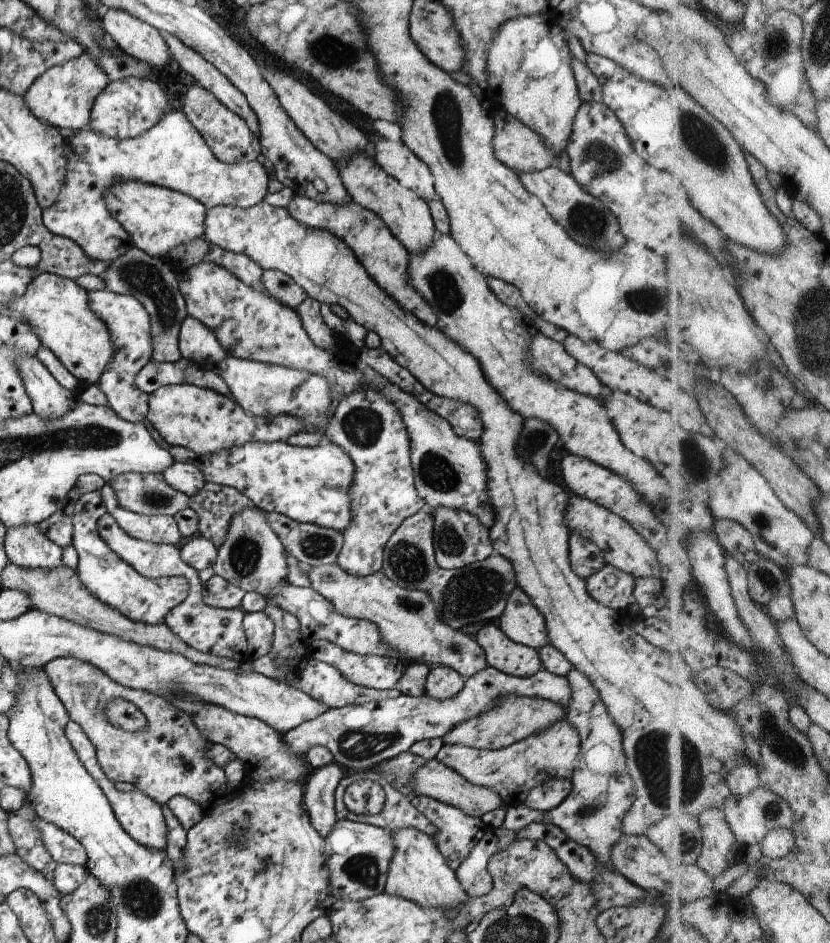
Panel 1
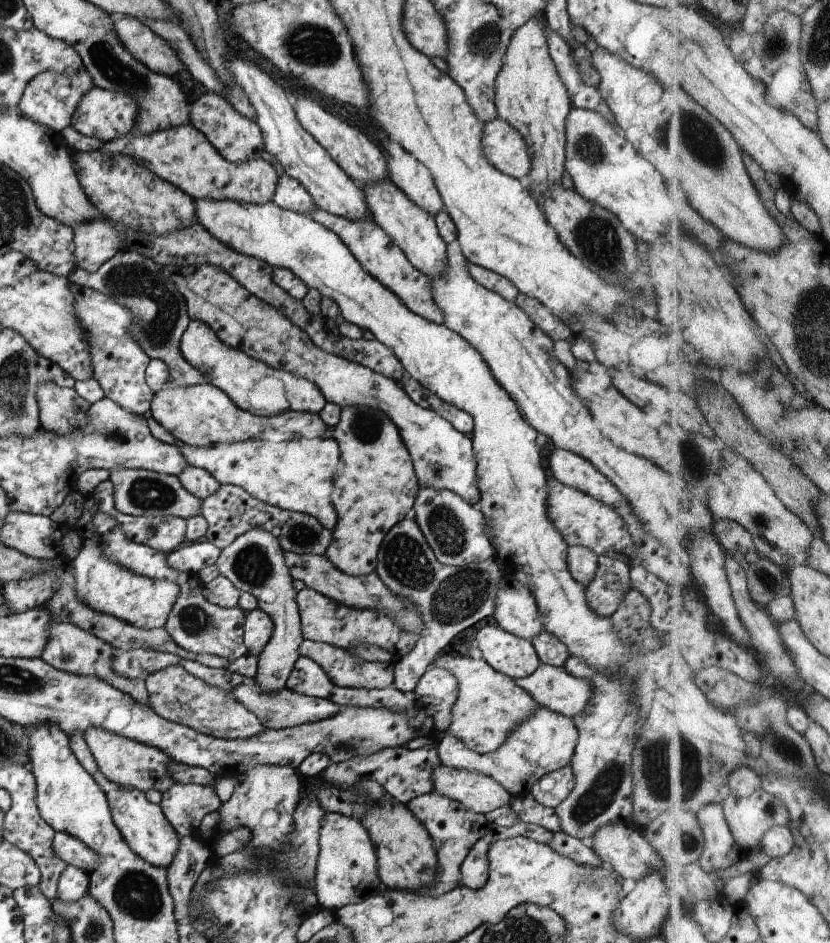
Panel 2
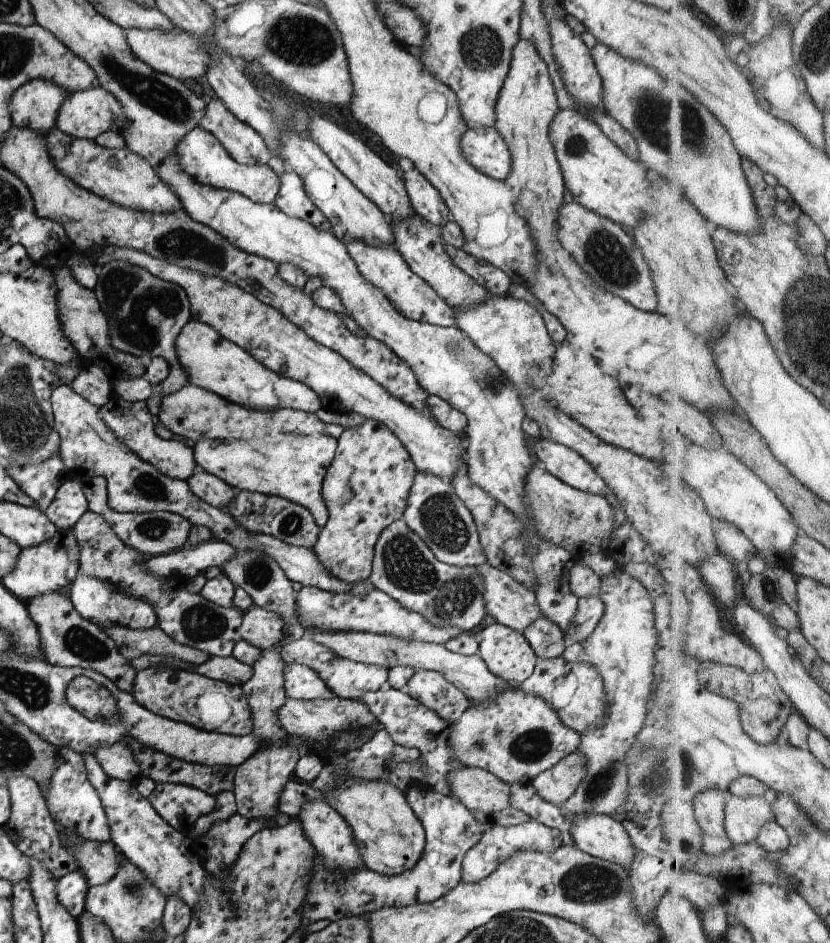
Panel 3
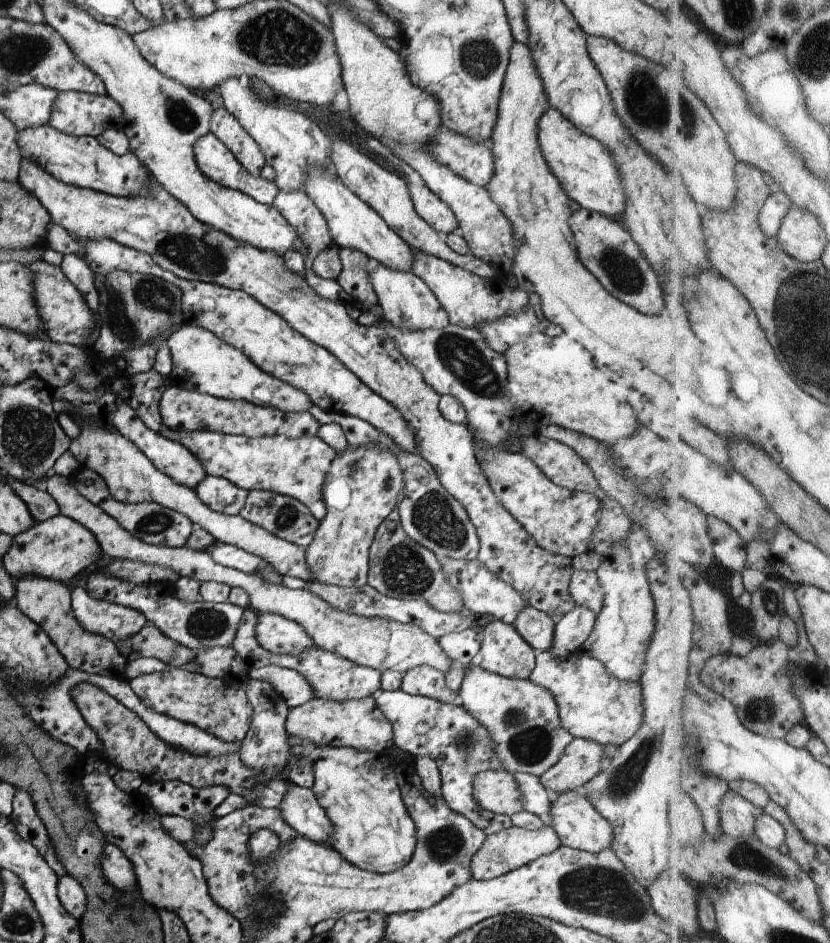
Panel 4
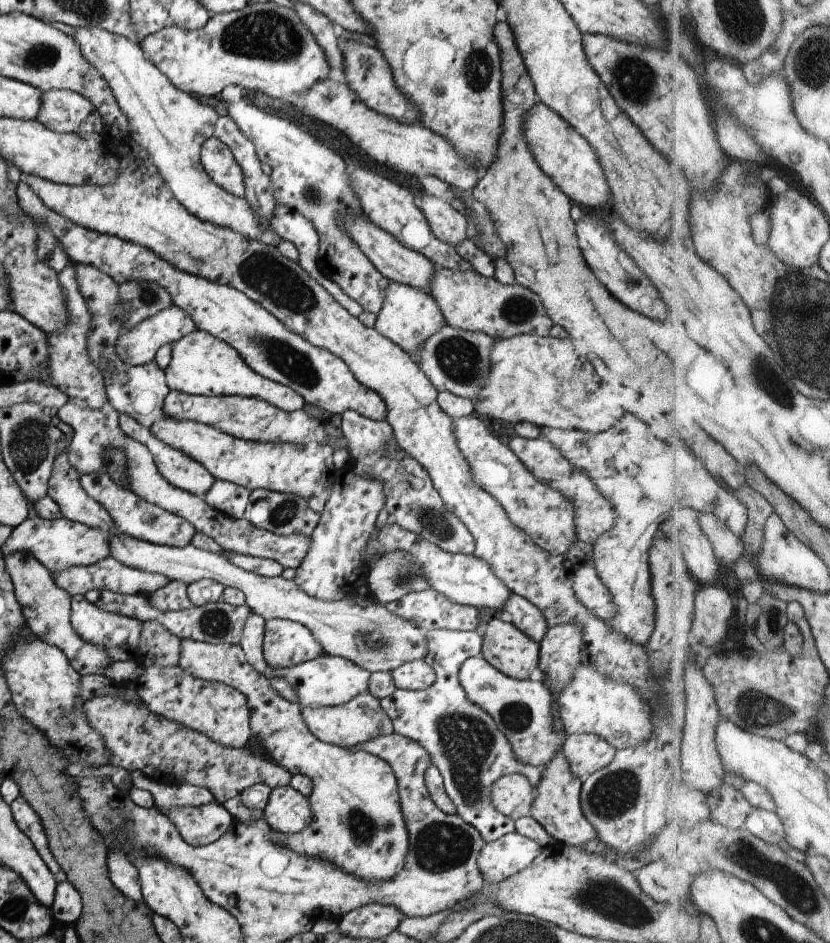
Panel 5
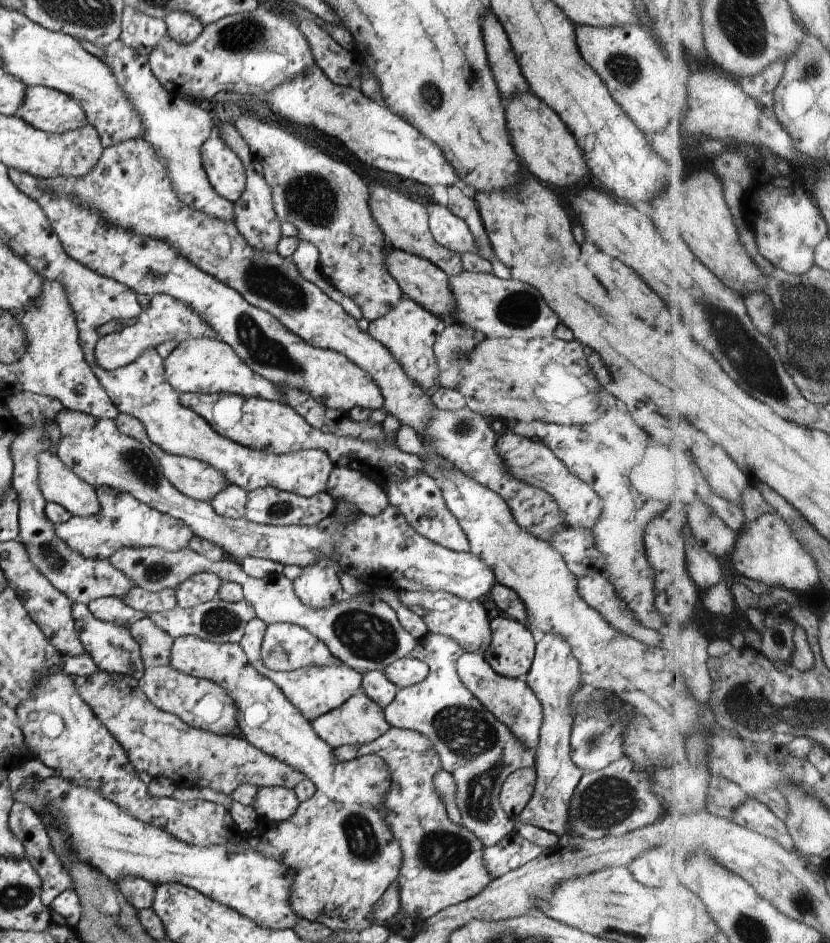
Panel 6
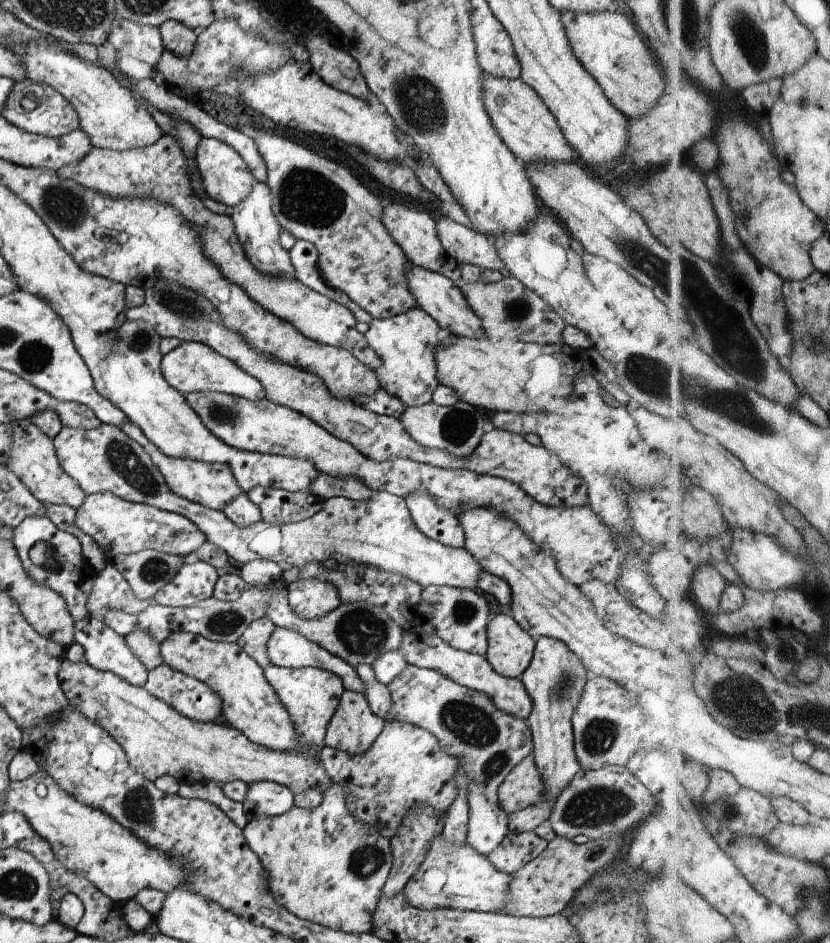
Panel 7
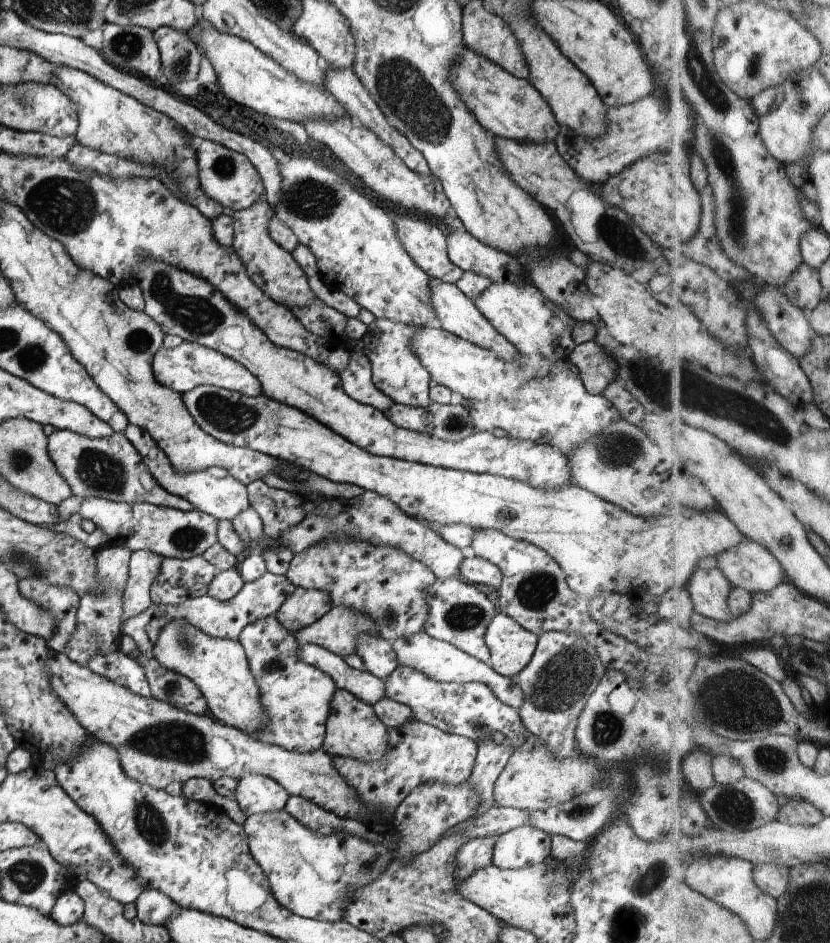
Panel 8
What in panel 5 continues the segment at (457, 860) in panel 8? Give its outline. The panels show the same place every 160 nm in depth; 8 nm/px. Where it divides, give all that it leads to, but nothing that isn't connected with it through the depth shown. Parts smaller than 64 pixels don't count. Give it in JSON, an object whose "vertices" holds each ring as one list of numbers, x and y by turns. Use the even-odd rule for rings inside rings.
{"vertices":[[434,629,425,633,425,640,427,640,427,654,425,654,423,661,429,662,430,666,435,668,435,682,429,688,421,691,396,689,391,696,380,699,378,701,379,706,388,720,391,720,393,733,405,736,407,740,413,740,415,744,419,744,419,747,427,752,431,765,435,766,439,774,441,774,444,792,453,806,455,806,455,815,458,815,459,819,466,824,473,826,475,831,479,832,484,843,489,843,514,831,514,822,501,815,491,806,489,786,501,776,511,774,525,776,527,782,531,786,535,786,535,784,539,784,541,769,521,764,521,762,515,760,509,742,497,730,497,726,491,720,491,716,475,706,475,704,471,704,467,700,463,688,459,686,457,678,459,668,467,658,480,655,482,637,478,636,474,631]]}

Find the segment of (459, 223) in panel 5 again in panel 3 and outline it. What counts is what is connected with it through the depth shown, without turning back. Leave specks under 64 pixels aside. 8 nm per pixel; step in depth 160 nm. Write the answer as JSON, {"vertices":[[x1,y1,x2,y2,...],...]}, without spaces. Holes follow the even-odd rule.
{"vertices":[[403,170,401,180,412,211,433,226,441,227,449,219,449,213,435,188,417,172]]}

